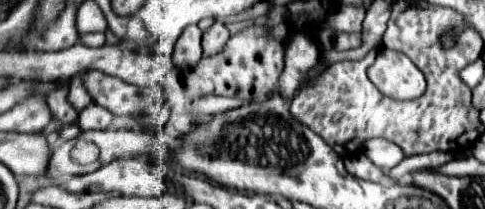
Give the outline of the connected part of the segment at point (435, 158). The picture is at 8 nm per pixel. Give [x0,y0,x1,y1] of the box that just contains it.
[386,153,454,185]

